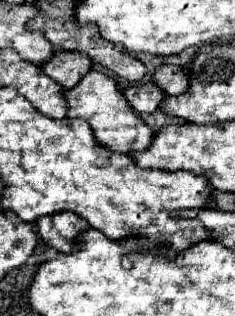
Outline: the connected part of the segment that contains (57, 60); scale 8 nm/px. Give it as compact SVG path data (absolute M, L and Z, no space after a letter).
M55 52L45 64L41 64L43 72L51 76L59 86L71 88L75 86L91 68L91 60L87 54L77 54L77 52Z

